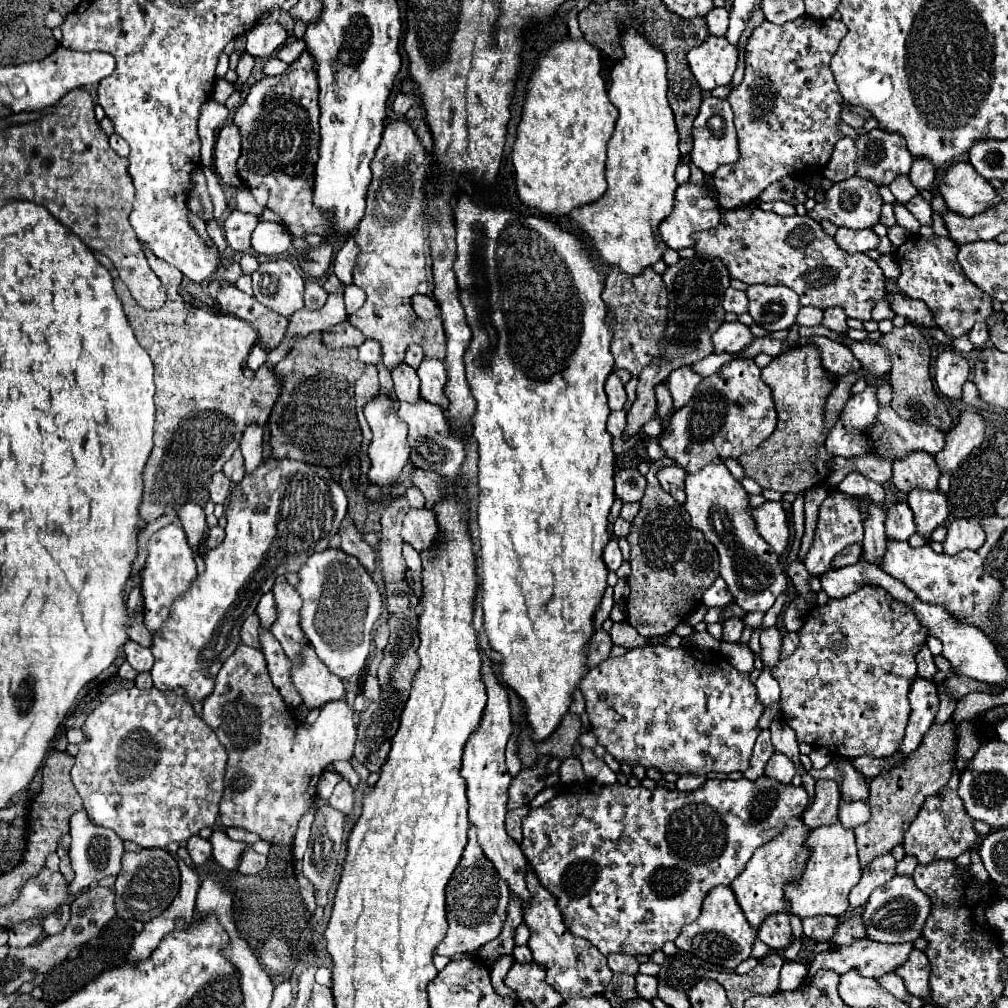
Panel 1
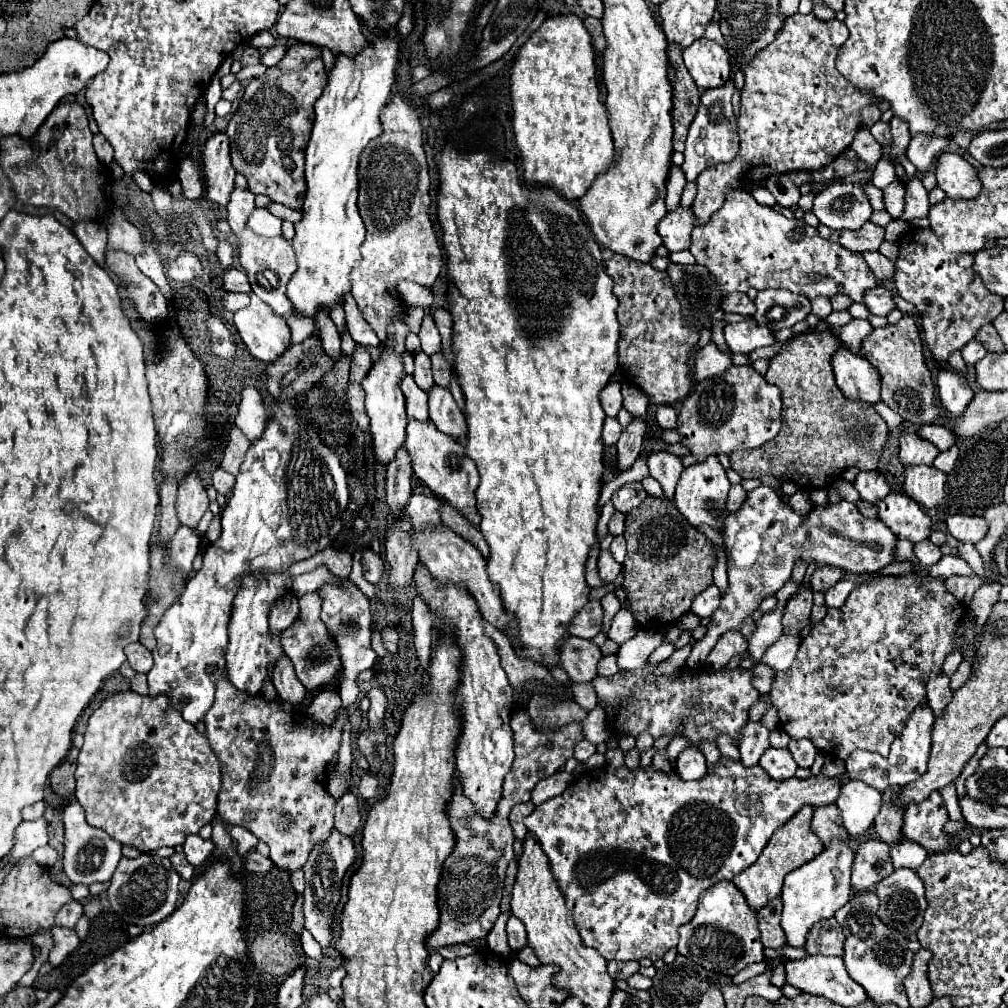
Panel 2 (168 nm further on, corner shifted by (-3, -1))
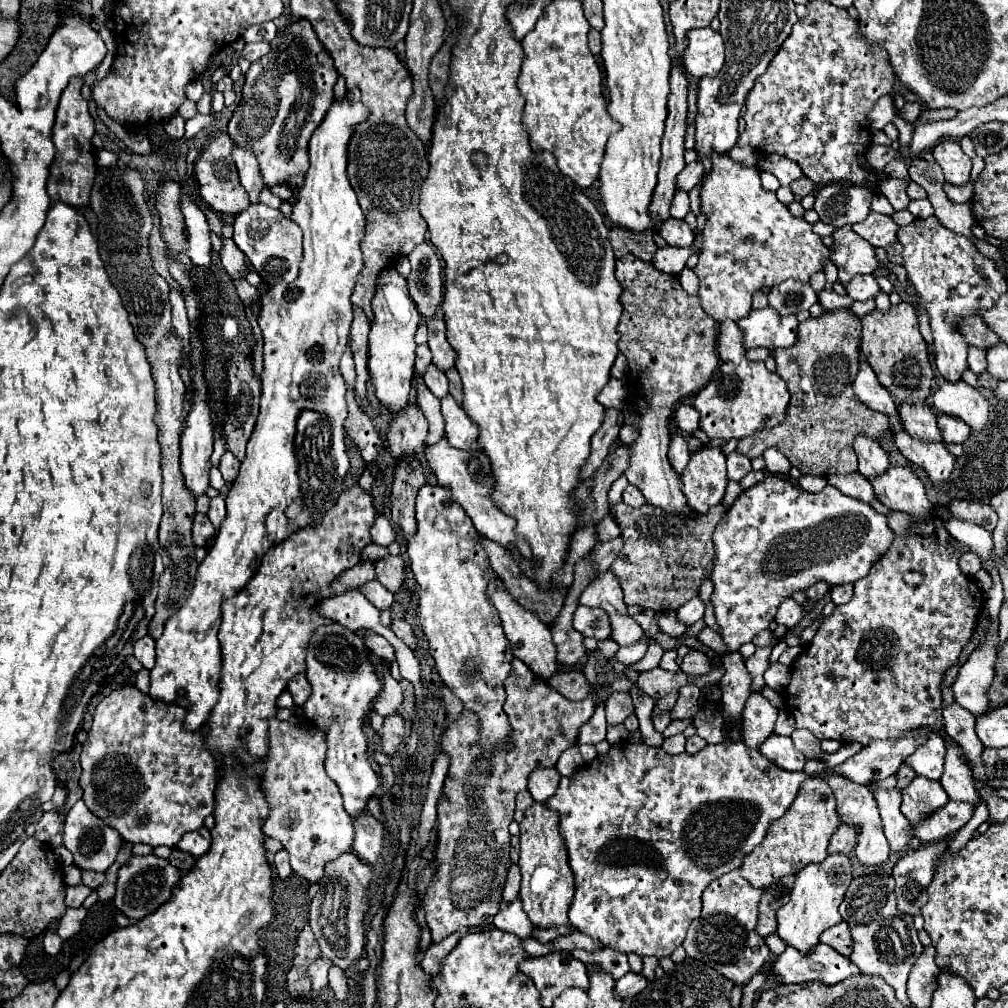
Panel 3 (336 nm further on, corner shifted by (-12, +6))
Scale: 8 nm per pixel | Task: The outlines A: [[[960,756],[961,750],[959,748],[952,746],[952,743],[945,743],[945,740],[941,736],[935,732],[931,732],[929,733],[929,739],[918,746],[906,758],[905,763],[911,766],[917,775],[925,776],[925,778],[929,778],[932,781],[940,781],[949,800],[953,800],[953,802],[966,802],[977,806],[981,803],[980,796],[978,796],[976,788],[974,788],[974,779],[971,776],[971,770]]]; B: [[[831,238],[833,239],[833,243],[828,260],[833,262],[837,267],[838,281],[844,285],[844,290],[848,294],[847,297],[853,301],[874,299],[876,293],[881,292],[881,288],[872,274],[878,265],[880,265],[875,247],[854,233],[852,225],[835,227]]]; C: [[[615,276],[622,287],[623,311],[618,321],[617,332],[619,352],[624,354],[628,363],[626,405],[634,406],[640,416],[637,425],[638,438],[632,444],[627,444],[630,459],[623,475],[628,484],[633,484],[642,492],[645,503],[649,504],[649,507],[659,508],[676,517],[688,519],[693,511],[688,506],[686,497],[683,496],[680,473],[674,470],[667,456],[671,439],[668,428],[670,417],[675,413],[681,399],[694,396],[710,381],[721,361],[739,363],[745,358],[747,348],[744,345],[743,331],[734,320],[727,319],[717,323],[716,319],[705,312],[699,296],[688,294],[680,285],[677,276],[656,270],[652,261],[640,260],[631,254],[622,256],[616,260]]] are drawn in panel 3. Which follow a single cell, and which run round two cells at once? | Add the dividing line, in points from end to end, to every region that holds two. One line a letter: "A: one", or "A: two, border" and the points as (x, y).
A: two, border (945, 743), (945, 755), (939, 780)
B: two, border (871, 274), (856, 274), (845, 285)
C: two, border (718, 323), (716, 353), (721, 360)

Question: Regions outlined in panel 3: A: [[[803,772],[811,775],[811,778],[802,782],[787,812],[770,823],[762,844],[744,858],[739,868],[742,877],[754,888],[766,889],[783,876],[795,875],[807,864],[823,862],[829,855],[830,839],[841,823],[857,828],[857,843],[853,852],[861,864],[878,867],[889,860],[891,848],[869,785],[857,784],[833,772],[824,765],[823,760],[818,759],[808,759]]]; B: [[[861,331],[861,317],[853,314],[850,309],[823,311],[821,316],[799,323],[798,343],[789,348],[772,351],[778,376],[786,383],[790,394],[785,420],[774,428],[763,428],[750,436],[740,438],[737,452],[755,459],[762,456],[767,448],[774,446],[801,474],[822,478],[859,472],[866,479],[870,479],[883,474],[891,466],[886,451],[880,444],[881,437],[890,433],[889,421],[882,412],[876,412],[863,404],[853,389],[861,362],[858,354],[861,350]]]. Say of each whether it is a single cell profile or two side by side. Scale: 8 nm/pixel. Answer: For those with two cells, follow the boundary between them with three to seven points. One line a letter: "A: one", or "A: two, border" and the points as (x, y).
A: two, border (811, 776), (815, 774), (820, 775), (826, 780), (834, 796), (835, 812), (841, 822)
B: two, border (879, 441), (864, 433), (859, 434), (853, 440), (852, 447), (858, 462), (857, 471)

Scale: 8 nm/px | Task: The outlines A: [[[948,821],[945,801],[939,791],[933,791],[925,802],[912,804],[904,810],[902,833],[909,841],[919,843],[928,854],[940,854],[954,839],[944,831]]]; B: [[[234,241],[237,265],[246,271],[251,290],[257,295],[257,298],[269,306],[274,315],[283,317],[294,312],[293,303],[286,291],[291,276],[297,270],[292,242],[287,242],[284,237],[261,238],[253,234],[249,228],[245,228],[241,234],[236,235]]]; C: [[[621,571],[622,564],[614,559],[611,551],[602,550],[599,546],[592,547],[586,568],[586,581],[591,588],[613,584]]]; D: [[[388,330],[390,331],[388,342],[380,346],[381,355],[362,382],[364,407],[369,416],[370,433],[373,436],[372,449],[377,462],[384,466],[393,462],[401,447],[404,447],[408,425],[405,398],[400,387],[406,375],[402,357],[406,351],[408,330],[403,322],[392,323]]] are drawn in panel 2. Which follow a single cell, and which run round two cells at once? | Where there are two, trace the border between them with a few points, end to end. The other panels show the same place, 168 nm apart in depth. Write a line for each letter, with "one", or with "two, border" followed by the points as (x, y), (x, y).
A: one
B: one
C: two, border (601, 549), (595, 564), (600, 578), (605, 583)
D: one

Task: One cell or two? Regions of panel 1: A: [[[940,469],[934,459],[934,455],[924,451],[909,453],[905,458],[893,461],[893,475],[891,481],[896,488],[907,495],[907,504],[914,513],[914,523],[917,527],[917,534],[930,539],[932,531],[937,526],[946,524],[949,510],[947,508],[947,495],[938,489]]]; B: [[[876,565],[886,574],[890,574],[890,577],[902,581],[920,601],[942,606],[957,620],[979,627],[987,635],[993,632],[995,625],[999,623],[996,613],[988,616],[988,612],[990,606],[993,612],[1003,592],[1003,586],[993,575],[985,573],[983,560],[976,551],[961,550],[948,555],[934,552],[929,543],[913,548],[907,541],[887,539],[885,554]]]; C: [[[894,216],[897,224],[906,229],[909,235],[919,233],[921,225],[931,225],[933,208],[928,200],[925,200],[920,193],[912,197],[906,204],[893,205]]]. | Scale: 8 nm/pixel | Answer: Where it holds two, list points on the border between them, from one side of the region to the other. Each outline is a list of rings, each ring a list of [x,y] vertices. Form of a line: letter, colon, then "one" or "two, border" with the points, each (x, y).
A: two, border (937, 489), (913, 487), (906, 494)
B: one
C: two, border (904, 204), (911, 214), (921, 224)

